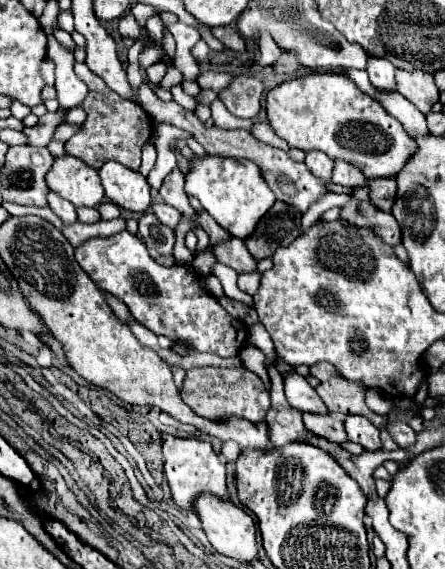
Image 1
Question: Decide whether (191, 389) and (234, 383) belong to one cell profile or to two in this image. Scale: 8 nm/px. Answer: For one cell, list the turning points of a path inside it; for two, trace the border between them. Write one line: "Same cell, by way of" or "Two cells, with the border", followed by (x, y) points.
Same cell, by way of (213, 390)

